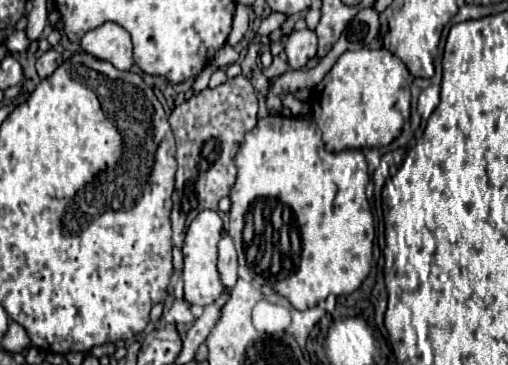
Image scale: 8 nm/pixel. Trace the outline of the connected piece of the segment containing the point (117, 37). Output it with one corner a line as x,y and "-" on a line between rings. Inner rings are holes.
105,22
89,30
81,38
81,46
95,58
111,62
117,70
129,70
133,66
133,46
129,32
115,22

